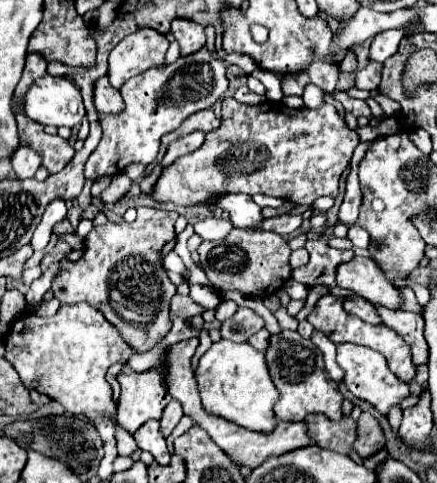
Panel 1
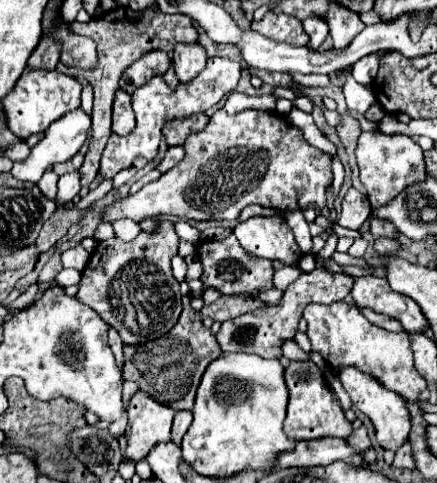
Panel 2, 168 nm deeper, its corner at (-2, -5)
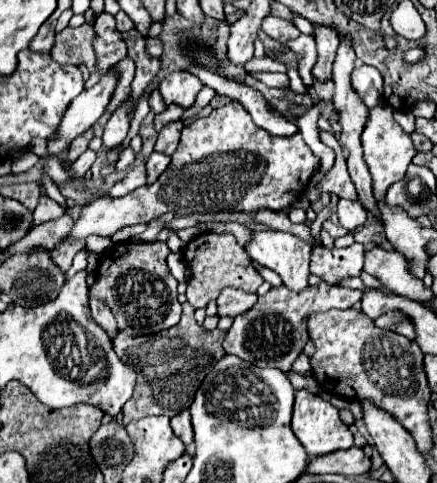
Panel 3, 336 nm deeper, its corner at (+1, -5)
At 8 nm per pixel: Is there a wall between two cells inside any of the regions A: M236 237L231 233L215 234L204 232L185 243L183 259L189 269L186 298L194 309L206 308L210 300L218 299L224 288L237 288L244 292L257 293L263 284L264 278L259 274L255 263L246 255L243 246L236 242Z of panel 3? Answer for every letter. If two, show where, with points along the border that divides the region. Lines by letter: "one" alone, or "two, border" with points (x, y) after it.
A: one

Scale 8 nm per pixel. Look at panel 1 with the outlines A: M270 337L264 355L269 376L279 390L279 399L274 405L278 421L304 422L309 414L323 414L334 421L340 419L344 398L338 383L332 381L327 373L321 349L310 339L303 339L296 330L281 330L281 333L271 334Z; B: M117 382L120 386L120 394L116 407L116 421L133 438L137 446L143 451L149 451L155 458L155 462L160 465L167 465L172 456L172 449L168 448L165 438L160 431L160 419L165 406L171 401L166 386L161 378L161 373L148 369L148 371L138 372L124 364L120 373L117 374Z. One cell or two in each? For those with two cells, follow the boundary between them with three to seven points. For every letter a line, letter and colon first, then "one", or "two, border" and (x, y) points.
A: one
B: two, border (159, 420), (149, 419), (134, 434)

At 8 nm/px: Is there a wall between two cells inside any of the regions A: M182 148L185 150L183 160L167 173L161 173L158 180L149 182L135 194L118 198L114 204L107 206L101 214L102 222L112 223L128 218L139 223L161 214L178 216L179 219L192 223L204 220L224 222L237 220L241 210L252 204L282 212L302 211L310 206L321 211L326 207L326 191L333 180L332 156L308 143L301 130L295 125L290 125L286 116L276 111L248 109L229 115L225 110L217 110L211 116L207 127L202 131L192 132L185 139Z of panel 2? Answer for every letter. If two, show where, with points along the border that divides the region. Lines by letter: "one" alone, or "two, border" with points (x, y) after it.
A: one

